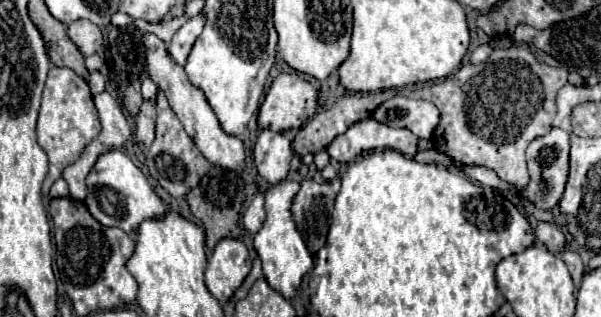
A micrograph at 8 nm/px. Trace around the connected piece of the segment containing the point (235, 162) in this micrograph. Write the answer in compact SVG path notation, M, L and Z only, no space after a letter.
M144 33L142 35L142 47L144 47L148 77L156 83L158 89L162 89L166 93L166 99L168 99L172 111L178 115L180 123L184 125L184 131L192 137L192 141L204 153L204 157L208 161L224 167L224 169L242 169L244 167L244 145L242 145L242 141L238 137L232 137L232 135L222 131L222 127L220 127L216 115L212 113L212 107L208 105L204 93L188 81L184 67L178 65L172 59L164 41L160 41L160 37L156 37L154 33Z

